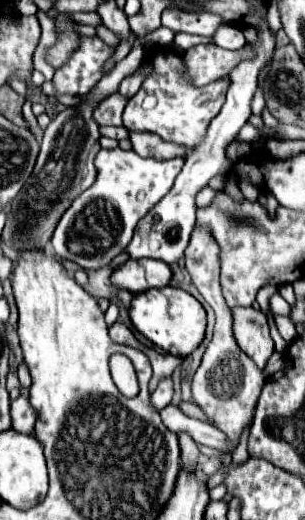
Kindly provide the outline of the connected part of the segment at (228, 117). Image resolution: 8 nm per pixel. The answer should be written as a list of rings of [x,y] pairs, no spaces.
[[[263,19],[263,23],[257,29],[259,29],[259,41],[251,45],[253,51],[257,53],[257,57],[239,63],[239,67],[235,67],[231,71],[231,75],[229,75],[231,87],[227,91],[227,101],[225,101],[223,109],[219,111],[219,115],[209,123],[205,139],[201,141],[201,145],[193,147],[187,153],[185,165],[183,165],[179,177],[175,179],[175,185],[171,187],[169,195],[165,195],[165,199],[161,199],[149,211],[149,215],[145,215],[141,219],[141,223],[137,223],[135,235],[133,235],[133,239],[131,239],[129,247],[127,247],[127,253],[131,255],[131,259],[151,257],[151,259],[165,261],[167,265],[177,263],[183,257],[185,247],[189,245],[191,231],[195,227],[195,213],[197,213],[195,195],[211,181],[211,177],[215,177],[215,175],[227,175],[229,169],[233,167],[233,161],[227,159],[225,149],[237,137],[237,133],[241,131],[241,127],[247,123],[247,119],[251,115],[251,99],[253,99],[255,89],[257,89],[257,75],[263,69],[263,65],[271,59],[273,47],[275,47],[275,37],[271,35],[265,19]]]

